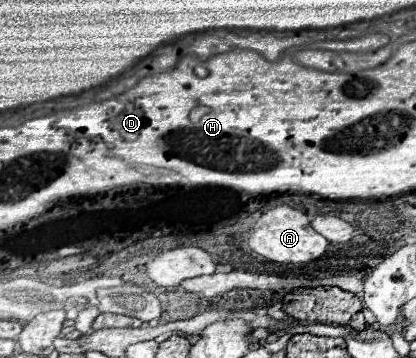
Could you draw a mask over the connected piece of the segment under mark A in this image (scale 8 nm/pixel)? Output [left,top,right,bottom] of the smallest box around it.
[249,205,329,265]

